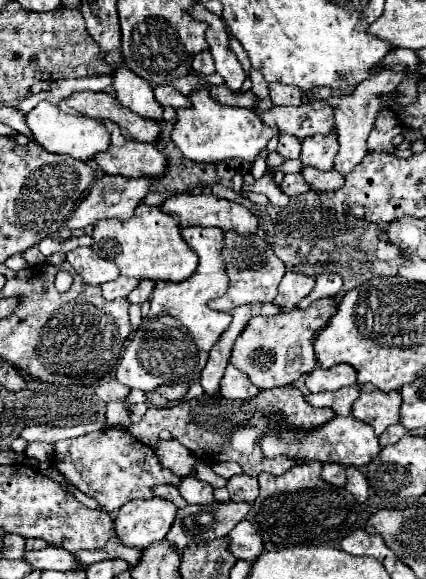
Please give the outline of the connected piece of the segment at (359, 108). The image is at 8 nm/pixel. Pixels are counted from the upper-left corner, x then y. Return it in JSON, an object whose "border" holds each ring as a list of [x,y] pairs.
{"border":[[[384,70],[380,74],[370,76],[362,84],[358,84],[352,92],[348,94],[334,94],[326,98],[324,102],[334,110],[334,122],[336,122],[336,132],[338,132],[338,142],[340,142],[340,152],[336,156],[336,170],[338,172],[352,172],[352,168],[368,153],[367,139],[368,128],[372,128],[372,116],[376,116],[376,108],[384,104],[380,100],[380,92],[392,92],[396,86],[404,80],[404,72],[394,72],[394,70]]]}

